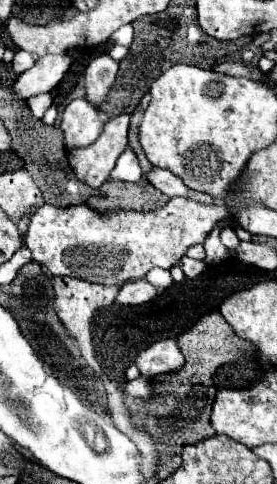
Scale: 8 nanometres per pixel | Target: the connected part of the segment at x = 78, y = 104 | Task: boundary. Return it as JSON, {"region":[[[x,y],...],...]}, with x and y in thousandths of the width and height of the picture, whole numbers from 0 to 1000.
{"region":[[[271,205],[256,209],[220,246],[220,271],[235,279],[235,308],[278,308],[314,304],[343,295],[343,287],[365,279],[372,258],[386,242],[365,238],[365,229],[329,217],[314,205]]]}

